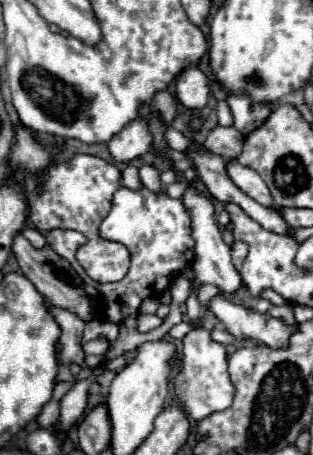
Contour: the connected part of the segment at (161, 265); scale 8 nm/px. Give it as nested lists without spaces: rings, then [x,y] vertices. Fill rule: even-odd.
[[[120,187],[114,193],[112,209],[100,225],[100,237],[106,241],[118,241],[130,251],[130,271],[118,283],[95,283],[76,261],[74,257],[76,249],[86,243],[82,241],[80,231],[52,229],[46,233],[48,245],[72,265],[84,283],[96,287],[102,295],[108,295],[108,301],[116,301],[124,319],[130,315],[138,315],[140,303],[154,295],[154,283],[156,283],[156,289],[168,289],[174,275],[180,273],[184,267],[188,267],[194,259],[194,249],[192,249],[194,239],[190,237],[190,217],[182,201],[170,199],[166,193],[154,195],[146,187],[142,187],[136,193],[132,193],[126,187]]]

